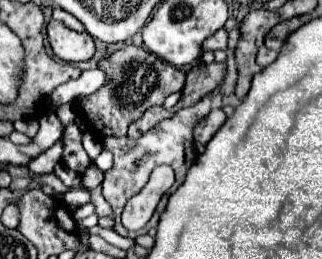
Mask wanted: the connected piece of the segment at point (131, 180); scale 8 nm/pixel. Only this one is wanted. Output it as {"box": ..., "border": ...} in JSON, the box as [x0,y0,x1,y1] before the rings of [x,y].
{"box":[103,95,211,235],"border":[[[211,95],[203,97],[197,105],[189,107],[189,109],[181,109],[177,111],[171,119],[161,121],[157,127],[149,129],[147,133],[143,133],[139,139],[129,139],[129,137],[107,137],[103,139],[103,149],[111,151],[115,157],[115,165],[113,169],[109,169],[105,173],[105,181],[103,181],[103,197],[107,199],[107,203],[113,207],[115,211],[115,231],[119,235],[127,235],[127,229],[121,225],[121,211],[127,205],[127,201],[137,195],[149,181],[151,171],[157,165],[171,165],[175,171],[175,187],[179,189],[181,183],[185,181],[185,175],[189,171],[189,167],[195,163],[197,153],[193,147],[193,129],[195,125],[207,117],[207,113],[211,111]]]}

